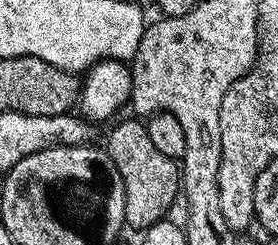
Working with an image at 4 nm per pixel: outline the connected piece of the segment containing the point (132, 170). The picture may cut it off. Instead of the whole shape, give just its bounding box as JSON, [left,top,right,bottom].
[104,118,180,229]

